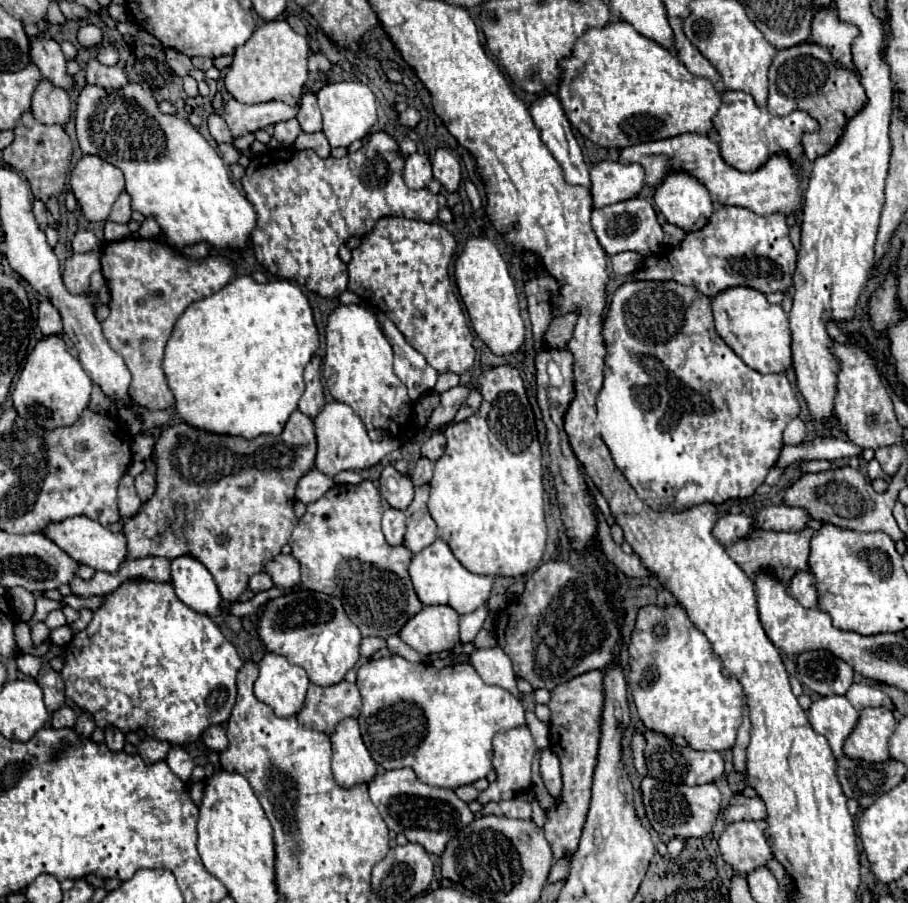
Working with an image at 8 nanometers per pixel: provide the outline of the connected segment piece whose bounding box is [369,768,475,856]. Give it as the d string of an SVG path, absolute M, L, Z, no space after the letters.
M411 768L391 770L383 776L375 776L369 784L371 802L377 806L381 818L387 822L389 830L397 834L405 834L409 842L421 844L429 854L441 856L447 842L463 830L467 824L475 820L475 814L469 810L467 802L463 802L453 788L435 788L417 780Z

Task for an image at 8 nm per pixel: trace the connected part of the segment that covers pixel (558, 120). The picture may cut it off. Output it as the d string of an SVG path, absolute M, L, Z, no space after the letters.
M547 94L547 96L541 96L539 100L533 102L533 106L529 108L531 110L531 116L533 116L533 122L535 126L539 128L541 132L541 138L545 142L545 146L551 150L551 154L555 156L555 160L561 164L563 168L563 174L565 174L565 180L573 186L585 186L585 188L591 188L591 180L589 180L589 170L587 170L587 164L583 160L583 154L581 154L581 148L571 132L571 124L557 100L557 96L553 94Z

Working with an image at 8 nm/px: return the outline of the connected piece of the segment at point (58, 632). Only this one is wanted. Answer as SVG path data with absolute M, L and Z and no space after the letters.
M69 626L55 628L55 630L51 630L51 636L49 636L49 640L51 640L53 644L59 644L59 646L69 646L69 640L71 640L71 638L73 638L73 632L71 632Z

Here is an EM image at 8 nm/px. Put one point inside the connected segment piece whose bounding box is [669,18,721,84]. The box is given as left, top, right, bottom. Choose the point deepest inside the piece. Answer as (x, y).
(695, 62)

